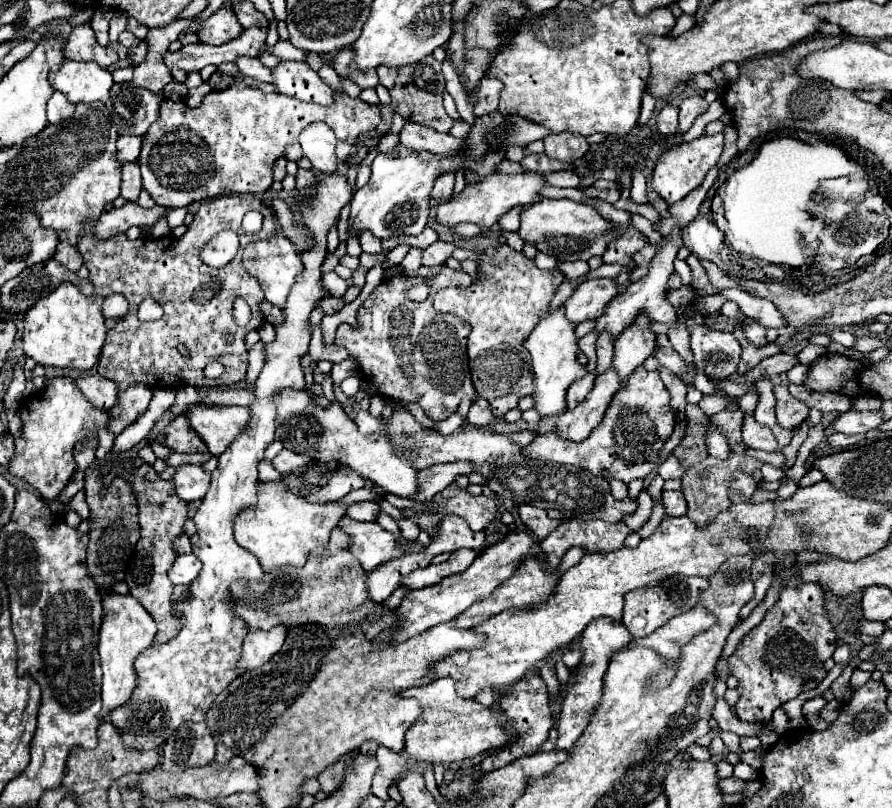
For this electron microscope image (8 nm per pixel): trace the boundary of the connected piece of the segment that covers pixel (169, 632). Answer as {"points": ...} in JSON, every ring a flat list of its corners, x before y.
{"points":[[177,495,167,497,169,501,145,501,143,507,139,505,139,525,141,525,141,539,135,547,135,561,129,571,127,571,127,585,129,593,141,601,141,605,151,613,151,617,157,621,157,635,153,639,153,645,167,643,173,639,181,627,181,619,173,615,173,603,171,603,171,593,173,593,173,583,167,577,169,567,173,565,173,559,177,553,171,547,173,537,177,537,183,531,183,523,187,519,187,503,179,499]]}

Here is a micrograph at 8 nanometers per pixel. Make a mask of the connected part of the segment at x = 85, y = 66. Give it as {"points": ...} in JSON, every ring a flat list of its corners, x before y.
{"points":[[65,61,63,67,51,75,53,89,61,91,69,103,105,103,109,99,109,89,113,85,111,73,95,63]]}

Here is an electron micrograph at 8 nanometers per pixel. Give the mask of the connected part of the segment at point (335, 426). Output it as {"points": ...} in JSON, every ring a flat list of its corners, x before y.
{"points":[[285,389,277,395,277,433,275,439,281,441,293,453,307,455,319,461,337,461,341,465,351,467,359,475,371,479,383,489,391,491,399,497,413,497,417,493,417,471,409,461,393,455,389,447,389,439,385,435,361,435,357,425,347,417,339,403,331,403,329,407,317,407,311,403,305,391]]}

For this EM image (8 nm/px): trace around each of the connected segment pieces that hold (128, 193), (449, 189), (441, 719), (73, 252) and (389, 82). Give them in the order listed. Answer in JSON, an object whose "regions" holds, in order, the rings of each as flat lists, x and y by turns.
{"regions":[[[137,163,123,165,123,181,121,181,121,197,127,201,137,201,141,193,141,175]],[[443,173,443,175,439,175,435,179,431,197,445,201,445,199,449,199,453,195,453,187,455,187,455,175,453,173]],[[439,679,425,687,405,689,401,691,401,697,415,697,423,709,423,713,417,717,417,721,413,723,413,727,409,727,405,735,405,753,417,763,451,765,455,761,477,757,507,743,499,713,471,699,457,697,453,679]],[[65,239,57,243,57,251,55,251,53,259,59,261,61,265,65,265,73,273,77,273,81,269,81,265,83,265,81,253,75,247,69,247,69,241,65,241]],[[379,67,377,69,377,75,379,75,379,83,387,89,391,89,395,85,395,77,397,77,397,71,389,71,387,67]]]}

